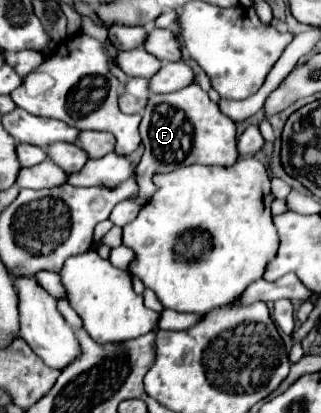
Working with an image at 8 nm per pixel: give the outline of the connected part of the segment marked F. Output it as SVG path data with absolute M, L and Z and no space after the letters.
M197 84L171 94L151 94L145 106L143 120L139 126L145 154L137 166L137 186L139 190L129 198L151 198L157 190L151 182L155 172L171 172L189 164L209 164L209 166L231 166L239 158L235 124L231 118L223 116L215 102L209 100Z

